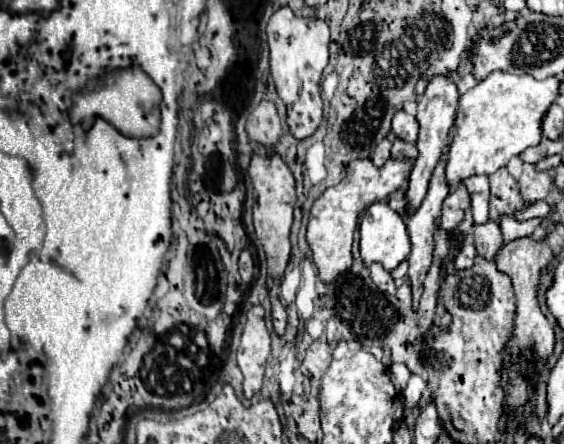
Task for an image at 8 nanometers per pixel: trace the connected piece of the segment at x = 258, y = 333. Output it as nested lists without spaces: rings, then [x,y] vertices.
[[[253,306],[247,314],[247,324],[241,336],[241,346],[237,348],[237,366],[241,368],[243,380],[243,394],[247,400],[261,388],[265,362],[271,350],[271,338],[265,328],[263,308]]]

